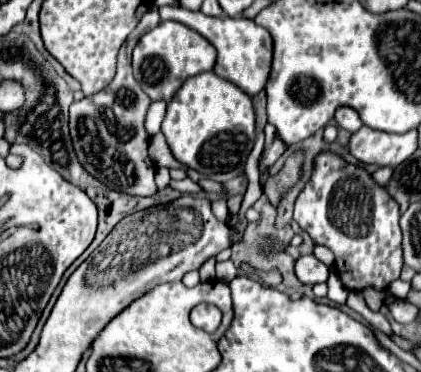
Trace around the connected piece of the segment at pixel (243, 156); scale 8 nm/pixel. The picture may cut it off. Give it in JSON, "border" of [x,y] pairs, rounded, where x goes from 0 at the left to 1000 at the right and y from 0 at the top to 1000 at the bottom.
{"border":[[[506,191],[473,196],[444,212],[397,282],[382,352],[397,390],[411,395],[411,422],[444,449],[482,470],[553,460],[582,444],[606,384],[606,298],[596,261]]]}

